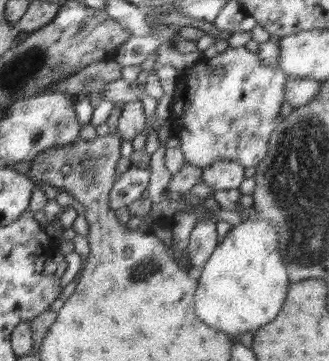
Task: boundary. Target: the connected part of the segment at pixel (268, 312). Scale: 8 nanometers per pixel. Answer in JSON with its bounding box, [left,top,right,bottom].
[196,218,291,338]

